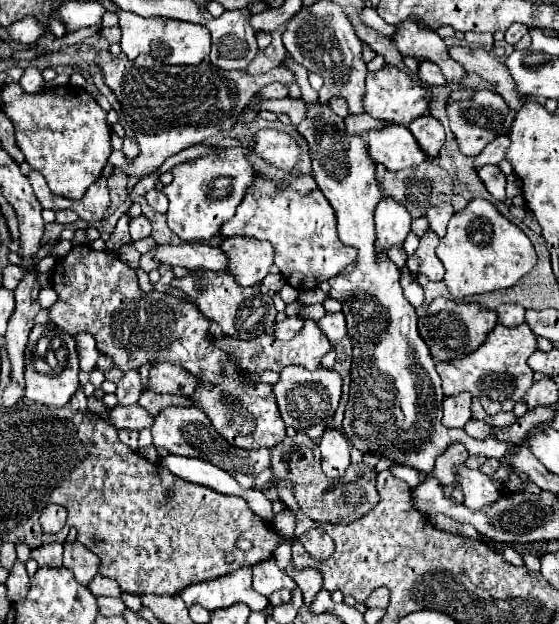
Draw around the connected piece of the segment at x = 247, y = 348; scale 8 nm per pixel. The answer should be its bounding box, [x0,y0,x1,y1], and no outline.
[214,319,332,373]

